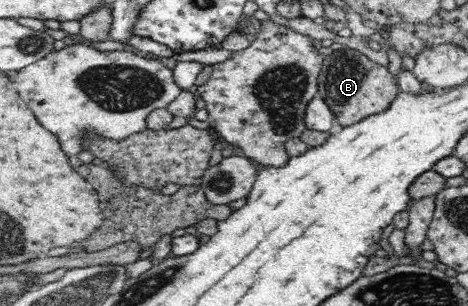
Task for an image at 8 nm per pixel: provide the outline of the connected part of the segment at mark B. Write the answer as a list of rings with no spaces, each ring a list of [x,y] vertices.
[[[342,47],[333,50],[321,65],[317,96],[331,108],[333,117],[344,128],[370,115],[384,112],[398,94],[398,84],[383,65],[373,62],[358,50]]]

